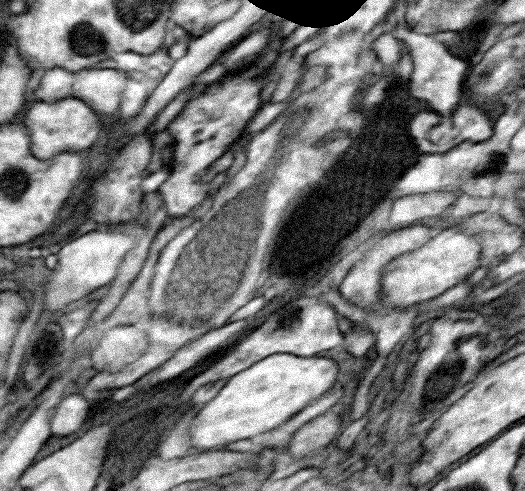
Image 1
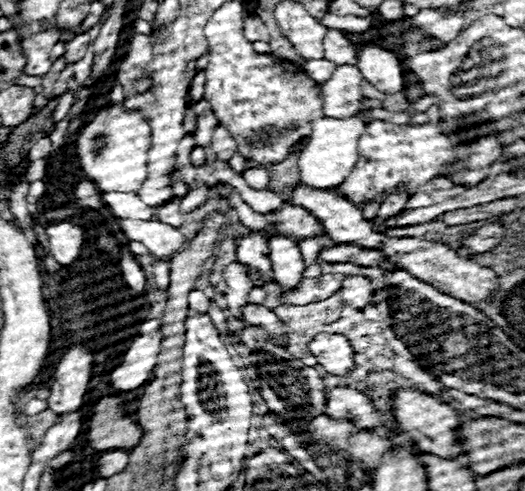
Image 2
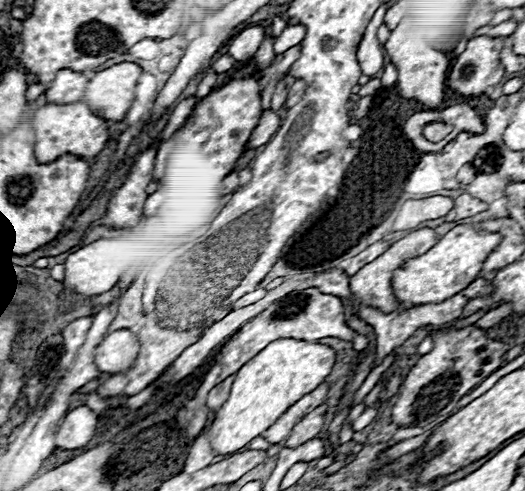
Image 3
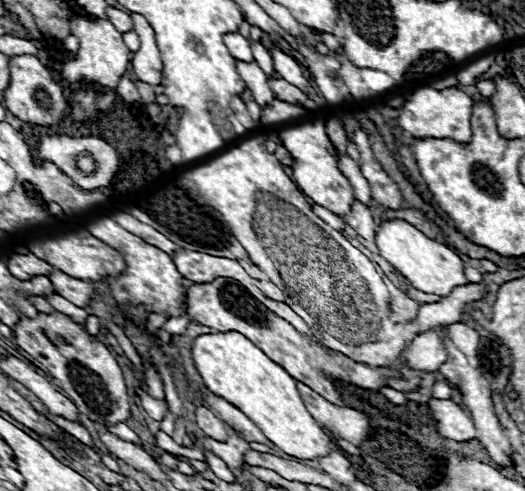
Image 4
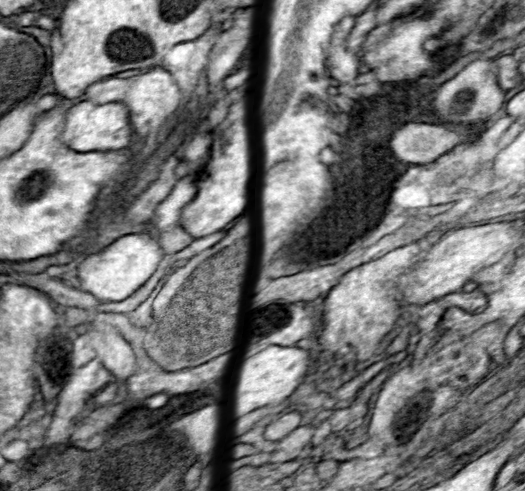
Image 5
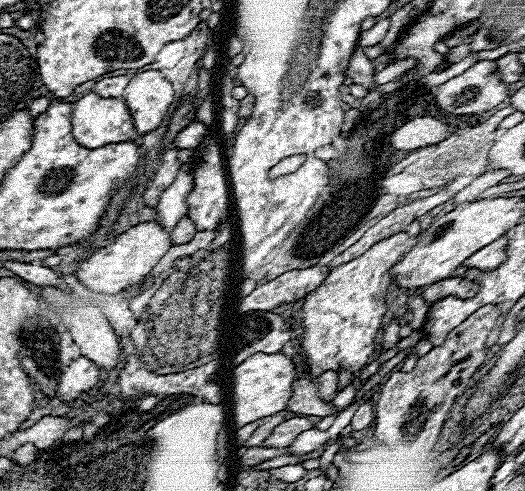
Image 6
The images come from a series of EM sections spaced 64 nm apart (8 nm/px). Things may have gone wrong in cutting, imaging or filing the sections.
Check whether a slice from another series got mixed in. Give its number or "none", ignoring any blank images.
2

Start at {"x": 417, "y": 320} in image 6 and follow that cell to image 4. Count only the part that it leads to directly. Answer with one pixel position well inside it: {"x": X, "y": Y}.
{"x": 77, "y": 292}

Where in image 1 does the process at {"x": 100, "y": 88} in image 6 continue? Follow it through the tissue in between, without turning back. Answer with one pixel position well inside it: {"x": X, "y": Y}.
{"x": 56, "y": 84}

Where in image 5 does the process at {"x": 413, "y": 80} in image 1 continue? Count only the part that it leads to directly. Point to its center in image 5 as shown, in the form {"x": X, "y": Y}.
{"x": 396, "y": 56}

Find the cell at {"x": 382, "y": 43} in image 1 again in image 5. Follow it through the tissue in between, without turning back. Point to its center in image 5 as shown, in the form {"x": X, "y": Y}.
{"x": 343, "y": 64}

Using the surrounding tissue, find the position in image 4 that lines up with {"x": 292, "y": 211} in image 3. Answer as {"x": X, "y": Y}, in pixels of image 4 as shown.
{"x": 231, "y": 191}

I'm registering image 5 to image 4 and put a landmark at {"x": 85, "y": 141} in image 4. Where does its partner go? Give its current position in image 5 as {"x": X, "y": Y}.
{"x": 421, "y": 126}

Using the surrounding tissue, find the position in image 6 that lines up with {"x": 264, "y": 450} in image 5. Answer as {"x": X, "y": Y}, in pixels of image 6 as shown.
{"x": 275, "y": 453}

